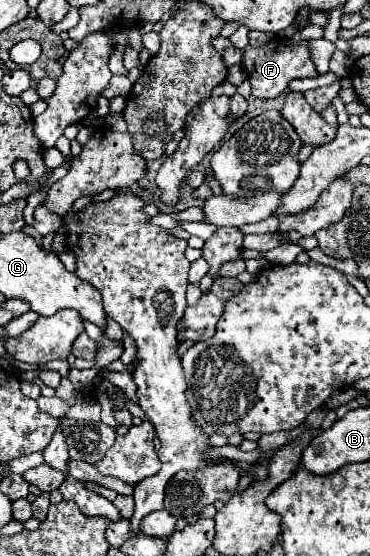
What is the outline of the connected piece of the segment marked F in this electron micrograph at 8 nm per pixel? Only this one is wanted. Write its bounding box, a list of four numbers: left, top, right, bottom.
[241,38,317,98]

